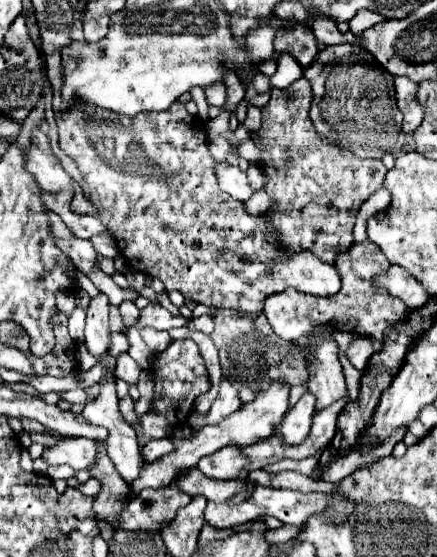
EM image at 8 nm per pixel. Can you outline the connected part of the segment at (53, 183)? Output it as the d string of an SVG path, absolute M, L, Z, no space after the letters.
M33 131L31 149L27 151L27 169L37 177L43 191L57 195L67 187L73 187L73 177L65 173L61 161L53 155L49 139L43 131Z

